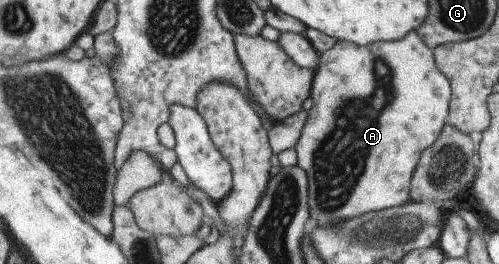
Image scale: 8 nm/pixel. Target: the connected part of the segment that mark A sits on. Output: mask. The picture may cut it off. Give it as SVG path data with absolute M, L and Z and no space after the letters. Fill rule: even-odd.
M412 31L405 39L399 41L381 41L370 46L358 46L350 41L339 41L336 46L321 54L320 64L315 71L313 80L313 105L309 111L302 136L297 144L299 161L309 176L309 205L312 216L308 226L311 233L314 229L322 227L332 229L354 217L366 216L374 211L384 211L392 207L399 207L411 200L411 184L413 174L416 172L422 153L432 148L442 134L443 128L449 122L451 100L453 99L453 85L450 79L438 68L435 51L432 50L420 36L419 32Z

